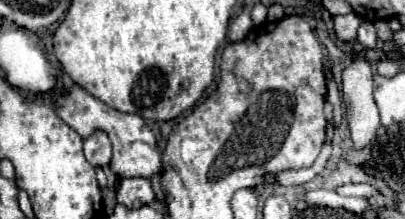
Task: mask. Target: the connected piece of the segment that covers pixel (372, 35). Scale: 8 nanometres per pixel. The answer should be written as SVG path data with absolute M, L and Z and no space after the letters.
M362 22L358 28L358 42L366 48L376 48L378 36L376 36L376 28L370 22Z

